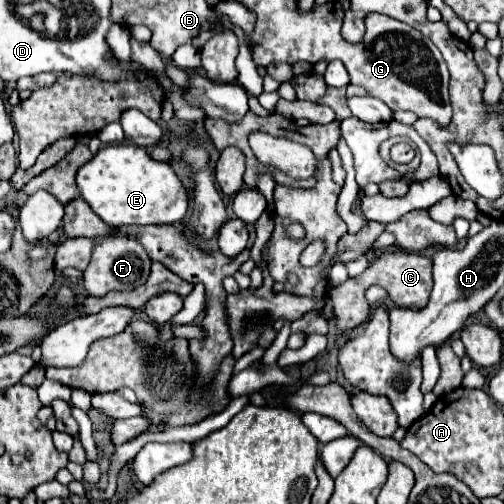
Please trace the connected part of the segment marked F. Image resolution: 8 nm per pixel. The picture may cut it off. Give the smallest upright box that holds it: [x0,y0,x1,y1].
[84,236,152,296]

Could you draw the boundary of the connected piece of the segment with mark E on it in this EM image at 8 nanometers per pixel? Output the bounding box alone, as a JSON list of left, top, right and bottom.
[76,144,188,226]

